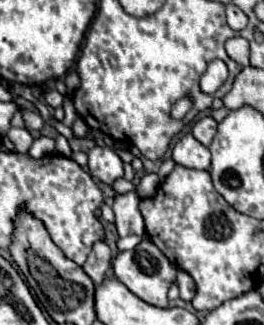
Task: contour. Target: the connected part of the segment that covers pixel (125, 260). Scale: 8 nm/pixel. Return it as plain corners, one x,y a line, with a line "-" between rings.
142,240
134,250
120,252
114,262
112,262
116,278
140,300
158,306
158,308
168,308
168,288
176,278
176,268
170,264
170,260
154,246
150,240

